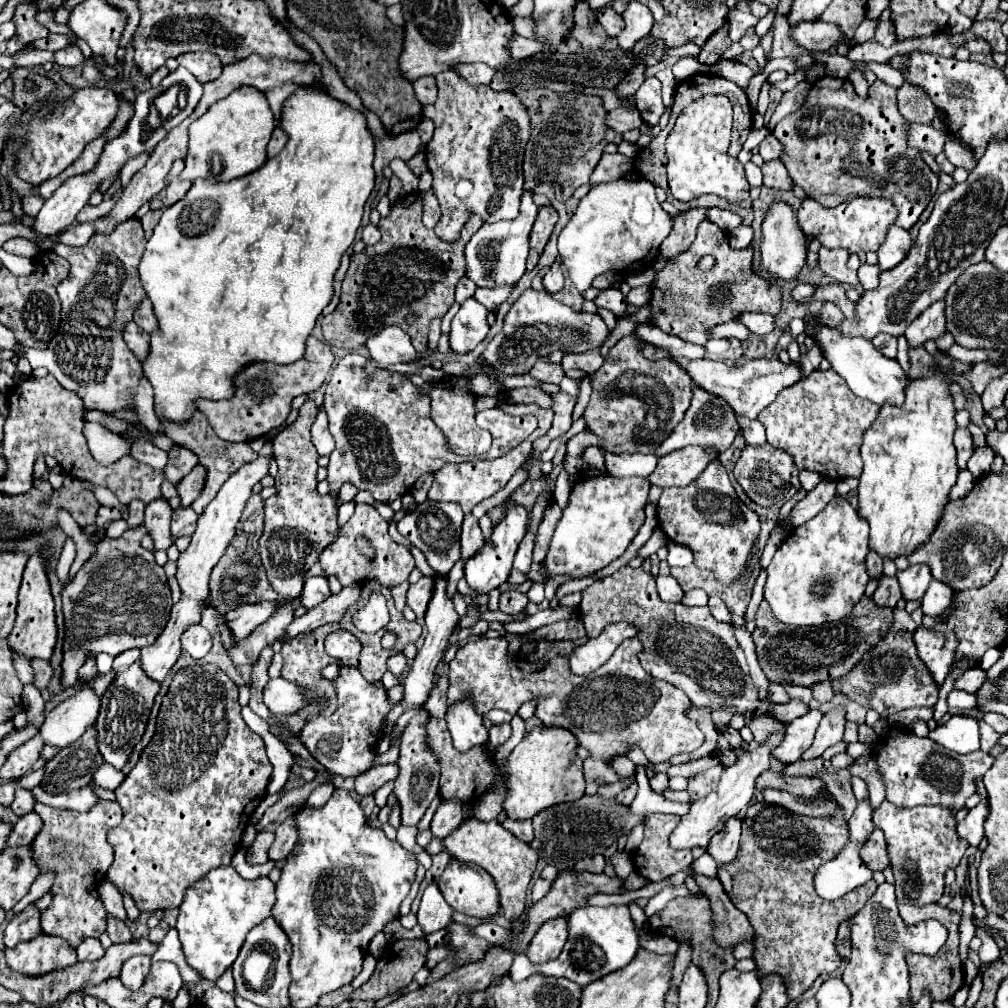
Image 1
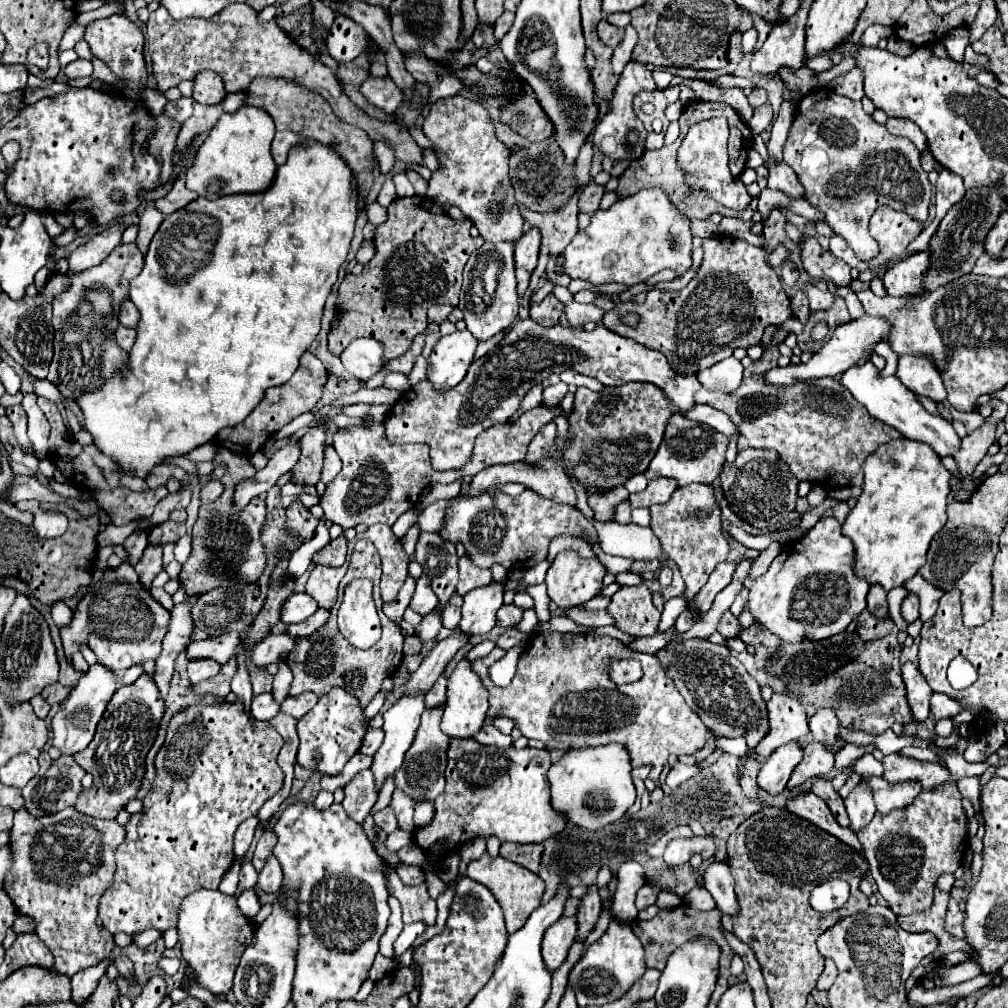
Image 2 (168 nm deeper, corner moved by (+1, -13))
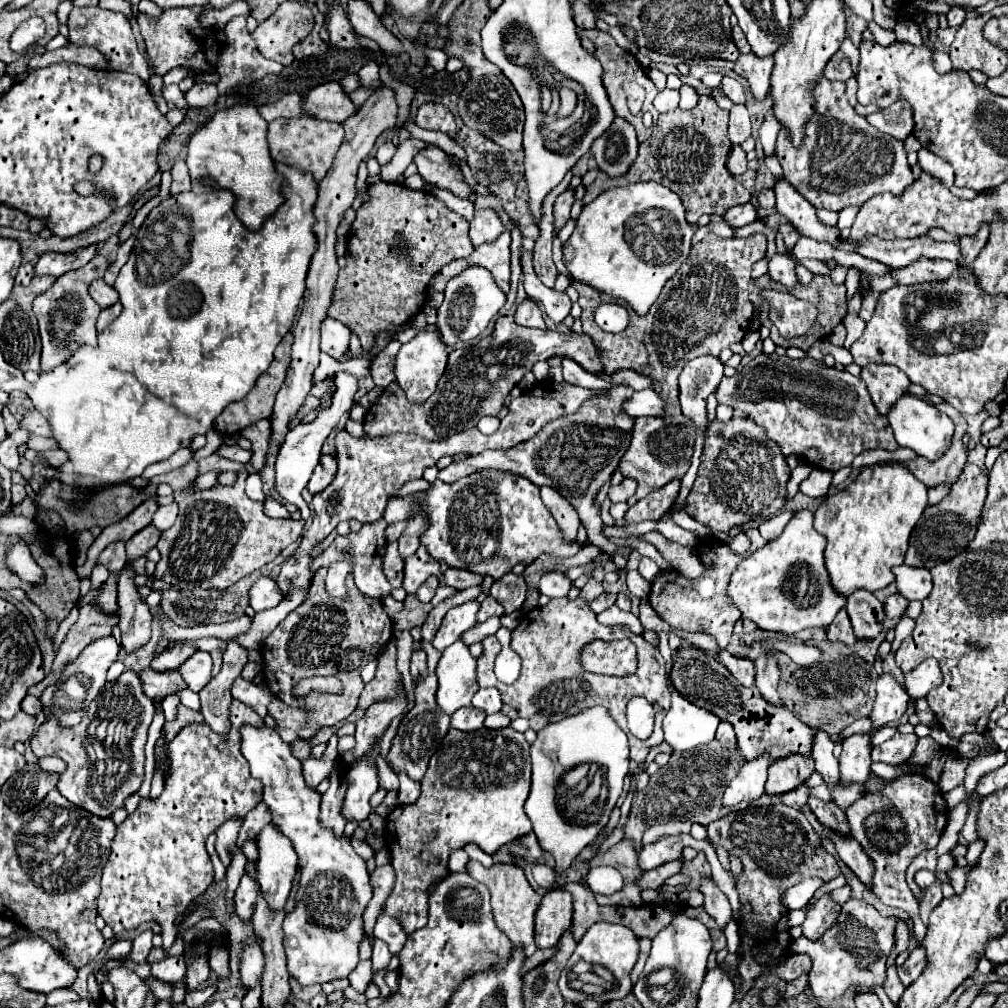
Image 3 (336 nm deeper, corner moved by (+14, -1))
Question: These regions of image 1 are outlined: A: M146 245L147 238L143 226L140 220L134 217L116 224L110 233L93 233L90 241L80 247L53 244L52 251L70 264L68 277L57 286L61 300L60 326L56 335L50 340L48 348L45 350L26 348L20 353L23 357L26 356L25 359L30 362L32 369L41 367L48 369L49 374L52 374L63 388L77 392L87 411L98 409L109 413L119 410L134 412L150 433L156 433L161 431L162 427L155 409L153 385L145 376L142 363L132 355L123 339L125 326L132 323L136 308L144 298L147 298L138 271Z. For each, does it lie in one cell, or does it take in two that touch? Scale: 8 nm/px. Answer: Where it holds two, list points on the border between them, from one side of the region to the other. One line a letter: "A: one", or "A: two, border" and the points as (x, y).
A: one

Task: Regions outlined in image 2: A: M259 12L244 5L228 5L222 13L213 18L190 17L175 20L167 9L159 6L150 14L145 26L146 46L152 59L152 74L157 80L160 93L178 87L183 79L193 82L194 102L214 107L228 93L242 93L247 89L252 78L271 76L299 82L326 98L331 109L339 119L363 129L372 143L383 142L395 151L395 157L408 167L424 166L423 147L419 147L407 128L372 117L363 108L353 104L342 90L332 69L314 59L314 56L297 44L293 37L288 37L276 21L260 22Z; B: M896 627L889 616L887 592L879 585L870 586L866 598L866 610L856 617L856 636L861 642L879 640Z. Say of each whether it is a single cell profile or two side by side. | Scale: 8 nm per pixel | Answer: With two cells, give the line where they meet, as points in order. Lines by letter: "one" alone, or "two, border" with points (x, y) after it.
A: two, border (193, 81), (193, 78), (199, 72), (211, 70), (222, 81), (224, 90), (227, 93)
B: two, border (866, 610), (877, 619), (889, 618)

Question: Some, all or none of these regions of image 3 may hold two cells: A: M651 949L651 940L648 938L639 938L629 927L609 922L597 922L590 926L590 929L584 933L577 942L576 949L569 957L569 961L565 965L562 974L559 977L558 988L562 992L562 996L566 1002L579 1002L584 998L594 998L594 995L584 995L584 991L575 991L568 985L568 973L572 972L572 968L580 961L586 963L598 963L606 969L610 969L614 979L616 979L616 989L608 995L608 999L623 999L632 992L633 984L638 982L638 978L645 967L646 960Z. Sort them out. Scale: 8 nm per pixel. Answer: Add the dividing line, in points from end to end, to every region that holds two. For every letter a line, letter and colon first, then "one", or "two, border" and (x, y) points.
A: two, border (639, 938), (638, 955), (629, 974), (630, 980), (633, 983)

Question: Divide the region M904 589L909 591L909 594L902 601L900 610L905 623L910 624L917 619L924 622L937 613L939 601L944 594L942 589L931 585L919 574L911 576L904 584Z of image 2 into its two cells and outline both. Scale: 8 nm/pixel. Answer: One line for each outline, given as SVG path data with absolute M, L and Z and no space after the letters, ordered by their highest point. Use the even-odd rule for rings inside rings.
M919 574L911 576L906 584L904 584L904 589L915 594L916 598L919 598L921 621L927 621L937 613L939 601L944 594L942 589L938 589L936 585L931 585L931 583L925 581Z
M909 592L909 594L905 597L901 604L901 616L905 620L905 623L913 623L913 621L917 621L920 619L919 613L919 598L916 598L916 595Z

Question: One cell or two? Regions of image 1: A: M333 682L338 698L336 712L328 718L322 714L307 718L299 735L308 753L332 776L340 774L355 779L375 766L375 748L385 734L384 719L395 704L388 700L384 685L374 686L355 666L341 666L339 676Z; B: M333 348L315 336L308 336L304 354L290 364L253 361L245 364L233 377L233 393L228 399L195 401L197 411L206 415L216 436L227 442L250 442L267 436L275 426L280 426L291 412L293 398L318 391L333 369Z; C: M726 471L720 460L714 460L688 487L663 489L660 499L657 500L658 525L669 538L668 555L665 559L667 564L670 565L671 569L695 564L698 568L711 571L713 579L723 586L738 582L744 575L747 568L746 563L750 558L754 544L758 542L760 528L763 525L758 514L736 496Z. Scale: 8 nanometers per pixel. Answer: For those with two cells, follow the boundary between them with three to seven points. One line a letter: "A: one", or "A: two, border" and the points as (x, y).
A: one
B: one
C: two, border (669, 541), (685, 545), (692, 552), (695, 563)

